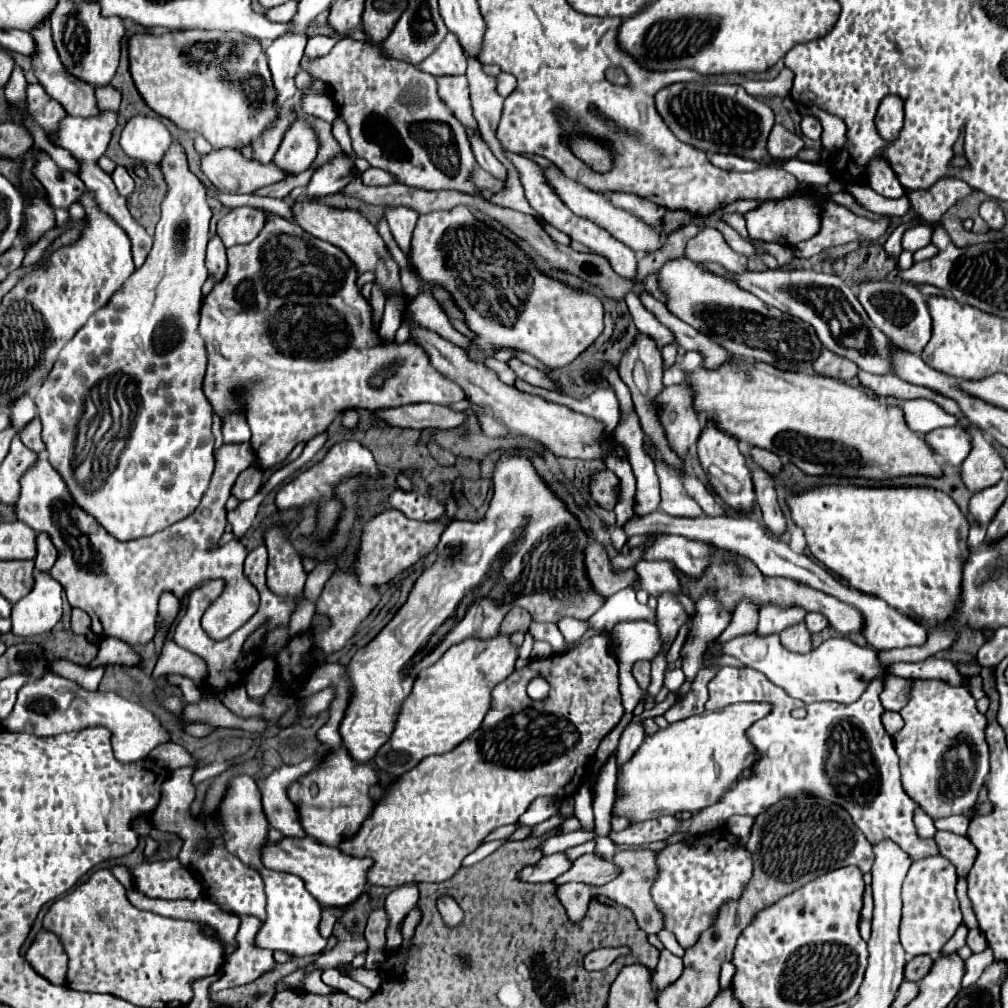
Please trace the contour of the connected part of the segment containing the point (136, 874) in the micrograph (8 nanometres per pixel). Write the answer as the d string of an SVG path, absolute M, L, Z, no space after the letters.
M177 858L143 862L133 868L133 878L137 888L151 898L197 900L203 892L193 874L189 874L189 870Z

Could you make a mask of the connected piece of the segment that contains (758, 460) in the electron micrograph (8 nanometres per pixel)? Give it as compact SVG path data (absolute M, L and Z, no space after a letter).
M755 446L749 448L749 458L751 458L757 466L761 466L763 470L767 470L767 472L771 472L771 474L777 474L779 468L781 468L779 456L773 454L773 452L769 452L769 450L765 450L765 448L755 448Z

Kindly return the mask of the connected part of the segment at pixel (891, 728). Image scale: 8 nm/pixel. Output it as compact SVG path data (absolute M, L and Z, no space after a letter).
M885 712L885 714L883 714L883 726L885 726L885 730L893 736L895 732L899 732L899 730L903 728L903 718L901 718L897 712L895 712L895 714L893 714L893 712Z

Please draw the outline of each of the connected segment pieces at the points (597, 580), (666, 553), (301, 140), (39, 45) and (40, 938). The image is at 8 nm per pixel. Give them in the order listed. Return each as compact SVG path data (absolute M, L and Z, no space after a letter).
M591 542L587 544L585 552L583 552L583 560L585 560L585 572L587 572L587 580L591 582L591 588L595 594L615 594L627 586L637 586L637 574L633 572L633 568L615 574L611 572L609 566L609 558L603 550L601 544Z
M671 534L631 536L627 540L627 548L641 548L643 560L669 560L693 578L697 578L707 568L711 554L711 548L707 544Z
M297 120L293 128L289 128L283 136L283 142L273 158L273 164L281 168L283 172L295 176L309 168L309 164L317 156L317 136L315 130L303 122Z
M45 20L39 28L33 28L29 32L35 40L35 52L31 54L31 64L33 64L33 72L37 76L37 80L43 84L43 88L49 92L49 96L55 96L55 100L61 100L61 104L65 104L65 110L69 112L69 116L93 116L97 114L97 102L95 102L95 92L93 86L83 82L77 76L71 76L67 72L67 68L61 64L59 54L55 50L53 44L53 36L51 36L51 26L49 20Z
M41 930L31 948L27 950L25 958L33 966L33 970L45 976L49 982L53 984L65 982L68 957L61 942L57 942L57 936L53 936L51 932Z

